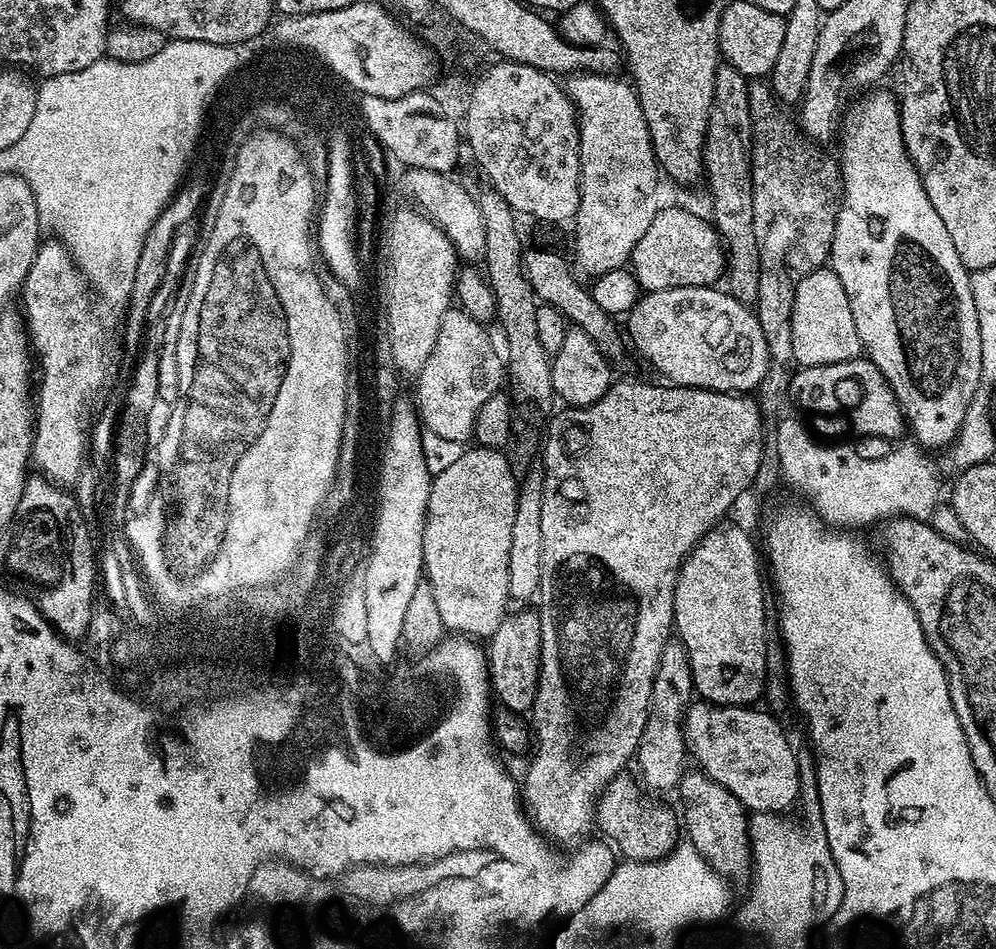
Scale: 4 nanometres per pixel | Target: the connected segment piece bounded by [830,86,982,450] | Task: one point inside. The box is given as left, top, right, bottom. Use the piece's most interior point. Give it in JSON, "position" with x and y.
{"position":[911,296]}

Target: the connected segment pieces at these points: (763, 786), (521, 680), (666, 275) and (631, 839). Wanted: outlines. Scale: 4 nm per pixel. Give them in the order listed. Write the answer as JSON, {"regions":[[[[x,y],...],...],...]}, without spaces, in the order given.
{"regions":[[[[693,702],[684,714],[684,739],[687,751],[697,760],[699,771],[704,772],[718,786],[730,790],[738,802],[744,804],[749,813],[782,812],[789,809],[798,797],[799,774],[793,745],[790,746],[779,722],[766,712],[759,712],[756,706],[739,704],[709,704]]],[[[539,611],[516,612],[505,615],[486,644],[488,679],[491,691],[501,705],[519,713],[531,713],[540,688],[540,614]]],[[[664,208],[653,215],[652,221],[646,226],[646,232],[642,238],[638,238],[630,253],[630,271],[645,293],[691,284],[702,287],[709,282],[716,282],[719,276],[721,279],[726,268],[726,248],[719,232],[707,219],[704,220],[699,220],[694,213],[687,212],[684,208]]],[[[626,774],[616,776],[605,789],[605,795],[597,800],[595,823],[609,837],[611,843],[629,861],[660,860],[678,846],[680,822],[673,812],[664,806],[646,806],[640,798],[641,787]]]]}

